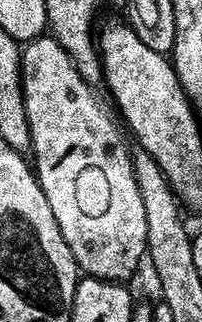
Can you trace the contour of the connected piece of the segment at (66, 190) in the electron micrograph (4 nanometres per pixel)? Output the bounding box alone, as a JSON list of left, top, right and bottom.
[20,33,147,282]

